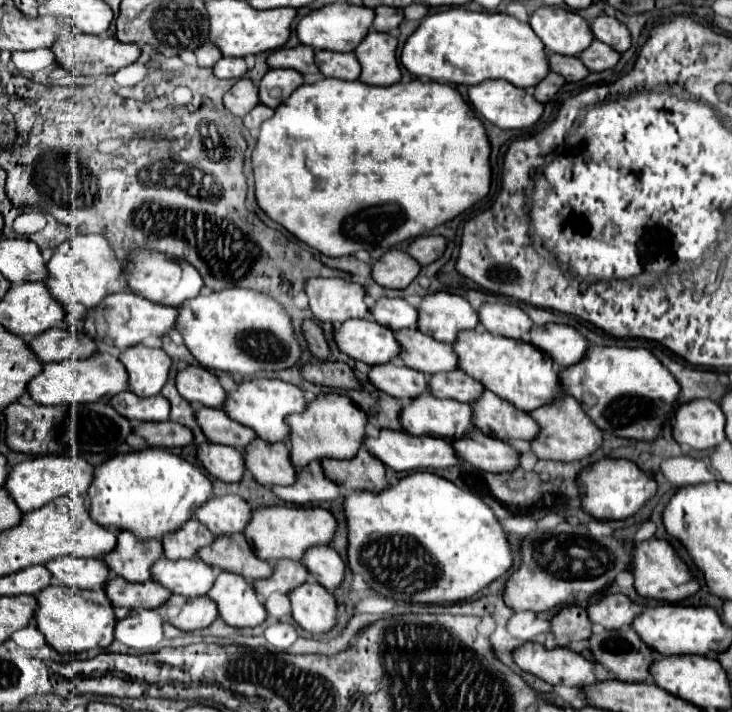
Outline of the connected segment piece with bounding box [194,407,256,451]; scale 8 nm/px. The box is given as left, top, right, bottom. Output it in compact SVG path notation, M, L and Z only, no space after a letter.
M200 407L196 409L196 421L202 427L202 433L206 435L208 441L220 443L220 445L230 445L242 451L256 435L252 429L232 421L222 409L212 409L212 407Z

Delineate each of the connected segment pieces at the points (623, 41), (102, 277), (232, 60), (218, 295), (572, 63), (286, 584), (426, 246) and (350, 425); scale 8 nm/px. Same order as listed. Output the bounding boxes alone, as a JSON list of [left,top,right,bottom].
[[592,17,632,53],[44,235,122,307],[214,57,248,79],[176,287,300,375],[550,55,588,81],[252,559,308,599],[408,235,446,265],[286,395,366,469]]

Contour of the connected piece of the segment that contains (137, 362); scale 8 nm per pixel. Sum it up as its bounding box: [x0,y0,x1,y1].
[120,345,170,397]

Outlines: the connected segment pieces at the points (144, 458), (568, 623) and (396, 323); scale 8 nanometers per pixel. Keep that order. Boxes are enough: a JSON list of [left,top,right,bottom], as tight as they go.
[[88,449,212,539],[550,607,592,645],[370,297,418,331]]

